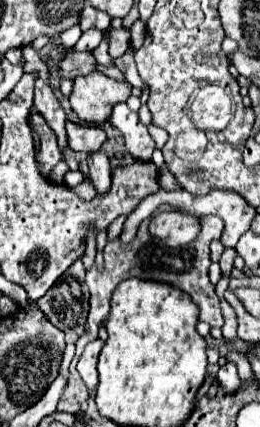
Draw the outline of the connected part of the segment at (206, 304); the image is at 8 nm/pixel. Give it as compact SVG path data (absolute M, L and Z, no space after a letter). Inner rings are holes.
M204 217L202 221L202 231L200 235L178 249L170 249L168 245L164 245L162 241L158 241L156 237L150 237L148 231L148 221L144 221L138 229L138 235L134 237L134 241L130 245L120 245L120 241L112 241L104 247L104 271L98 273L96 265L86 273L86 285L90 289L90 311L88 311L88 323L86 323L86 335L90 339L96 339L98 335L98 327L102 321L106 321L108 313L110 313L110 297L112 291L116 289L116 285L128 277L138 277L138 279L150 279L150 281L162 281L162 283L170 283L182 291L186 291L192 301L200 307L200 321L210 323L212 327L222 327L224 325L224 317L218 305L218 295L216 295L216 287L210 283L208 277L208 267L210 267L210 243L212 241L220 241L222 237L222 229L224 229L224 221L220 217Z

